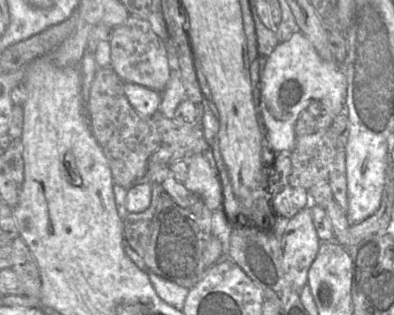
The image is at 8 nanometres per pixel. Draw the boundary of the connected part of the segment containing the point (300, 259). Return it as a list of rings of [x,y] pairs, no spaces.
[[[309,207],[302,209],[288,220],[280,240],[283,272],[299,292],[307,285],[308,271],[322,243],[317,235]]]

